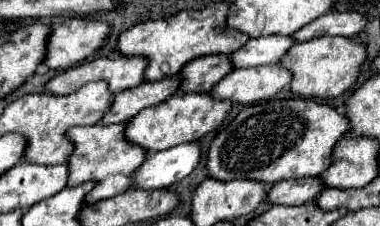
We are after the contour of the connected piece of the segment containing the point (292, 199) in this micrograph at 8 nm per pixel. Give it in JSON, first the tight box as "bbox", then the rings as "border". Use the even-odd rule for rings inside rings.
{"bbox":[268,177,324,205],"border":[[[320,177],[286,179],[286,181],[278,181],[270,189],[268,201],[274,205],[302,205],[314,201],[322,189],[324,189],[324,181]]]}

